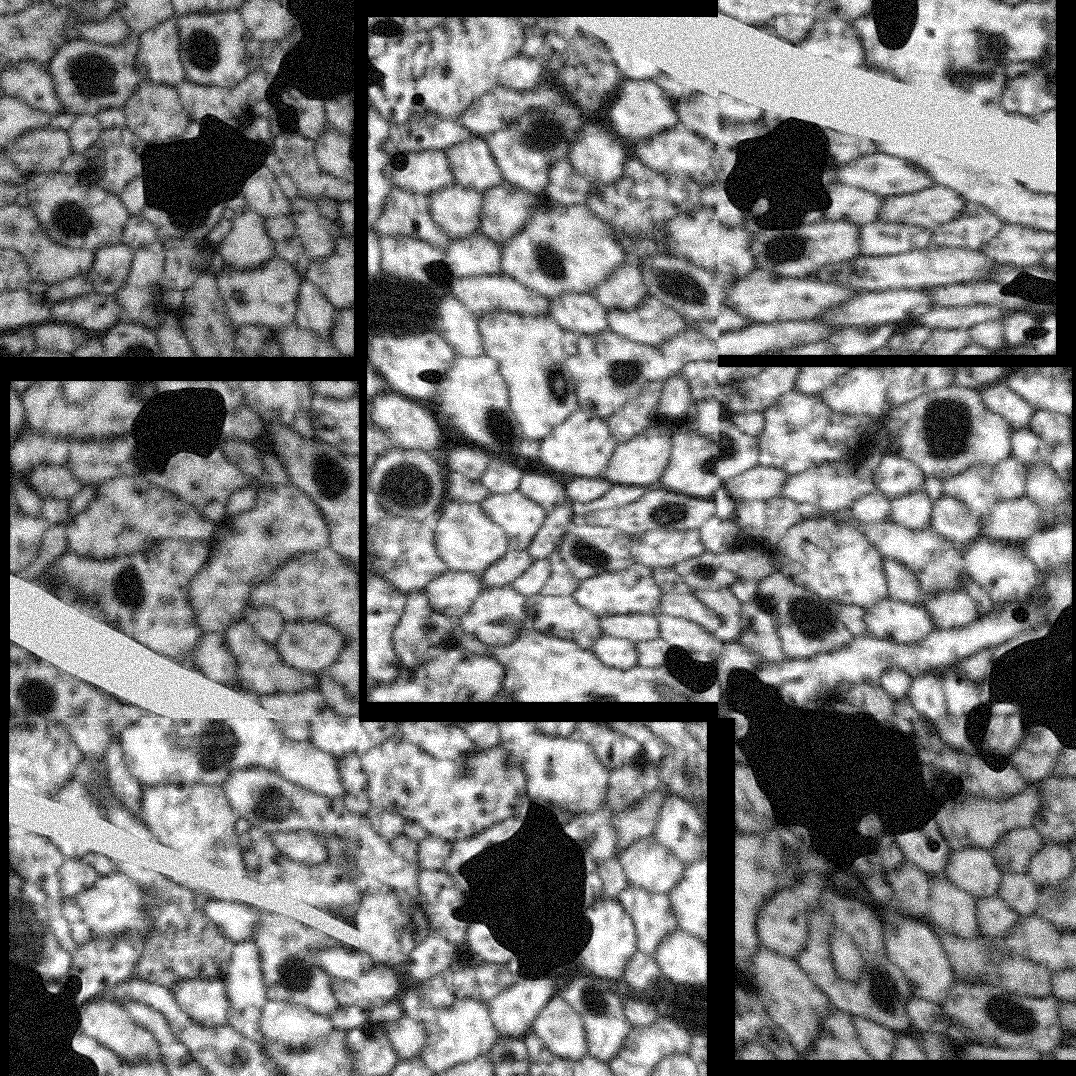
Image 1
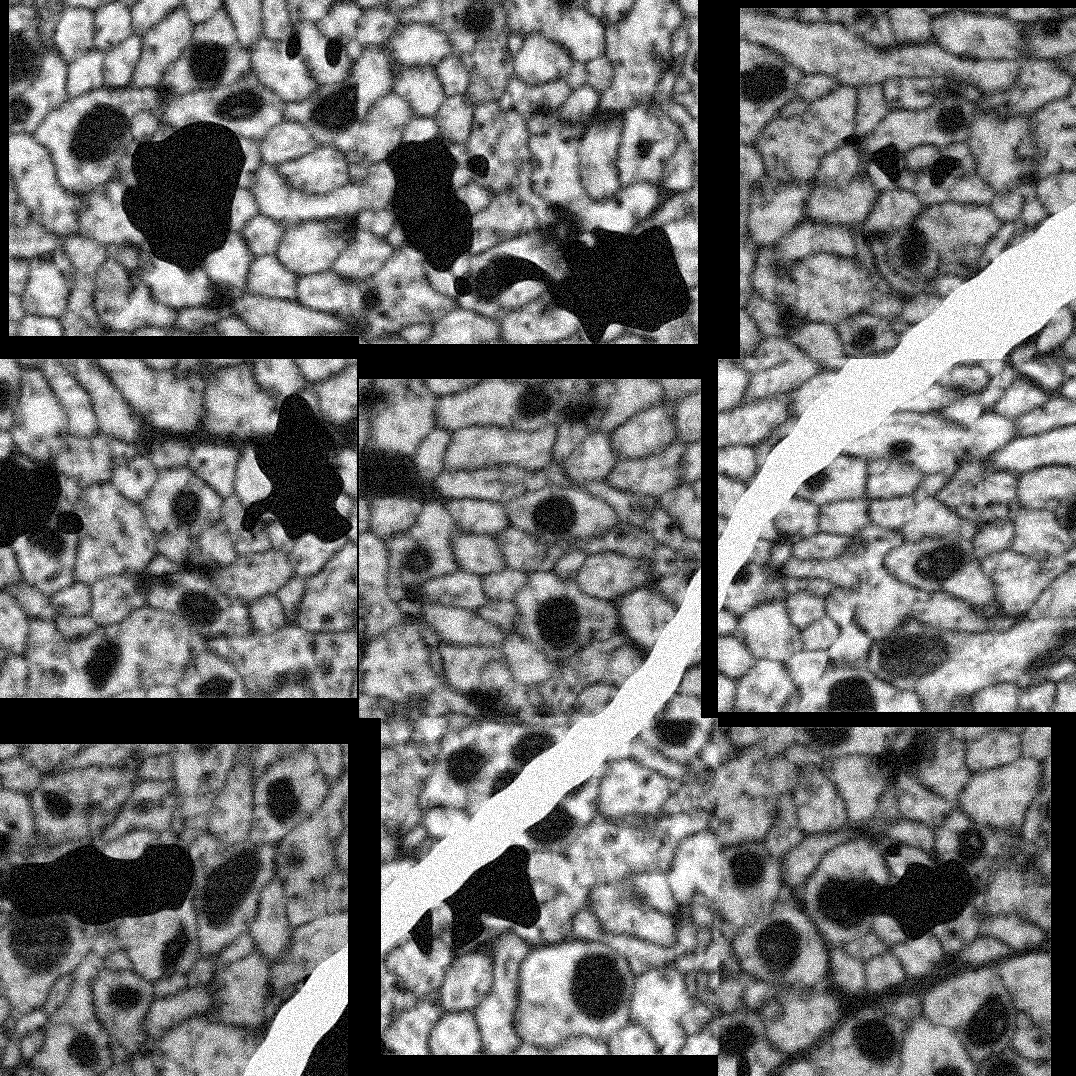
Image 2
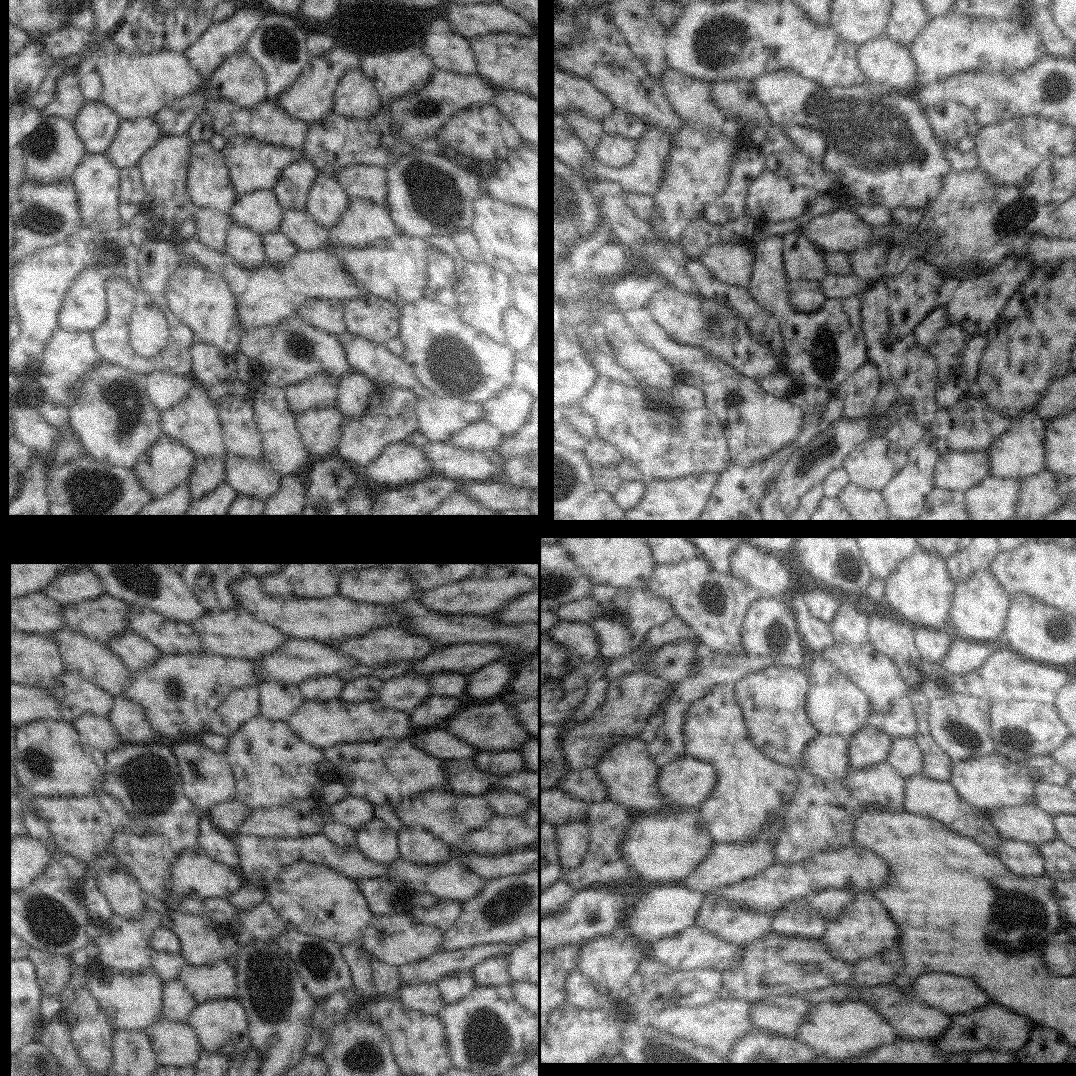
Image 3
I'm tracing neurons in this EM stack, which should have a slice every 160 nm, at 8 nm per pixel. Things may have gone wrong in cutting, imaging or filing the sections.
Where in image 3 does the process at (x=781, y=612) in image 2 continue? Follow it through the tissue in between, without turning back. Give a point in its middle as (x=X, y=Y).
(x=738, y=926)

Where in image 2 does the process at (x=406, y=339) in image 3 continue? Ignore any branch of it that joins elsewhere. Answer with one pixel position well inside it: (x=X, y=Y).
(x=378, y=138)

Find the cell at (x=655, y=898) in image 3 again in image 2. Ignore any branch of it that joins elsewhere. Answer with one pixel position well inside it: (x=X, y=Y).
(x=651, y=620)

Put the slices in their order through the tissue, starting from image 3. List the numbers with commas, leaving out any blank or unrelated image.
3, 1, 2

